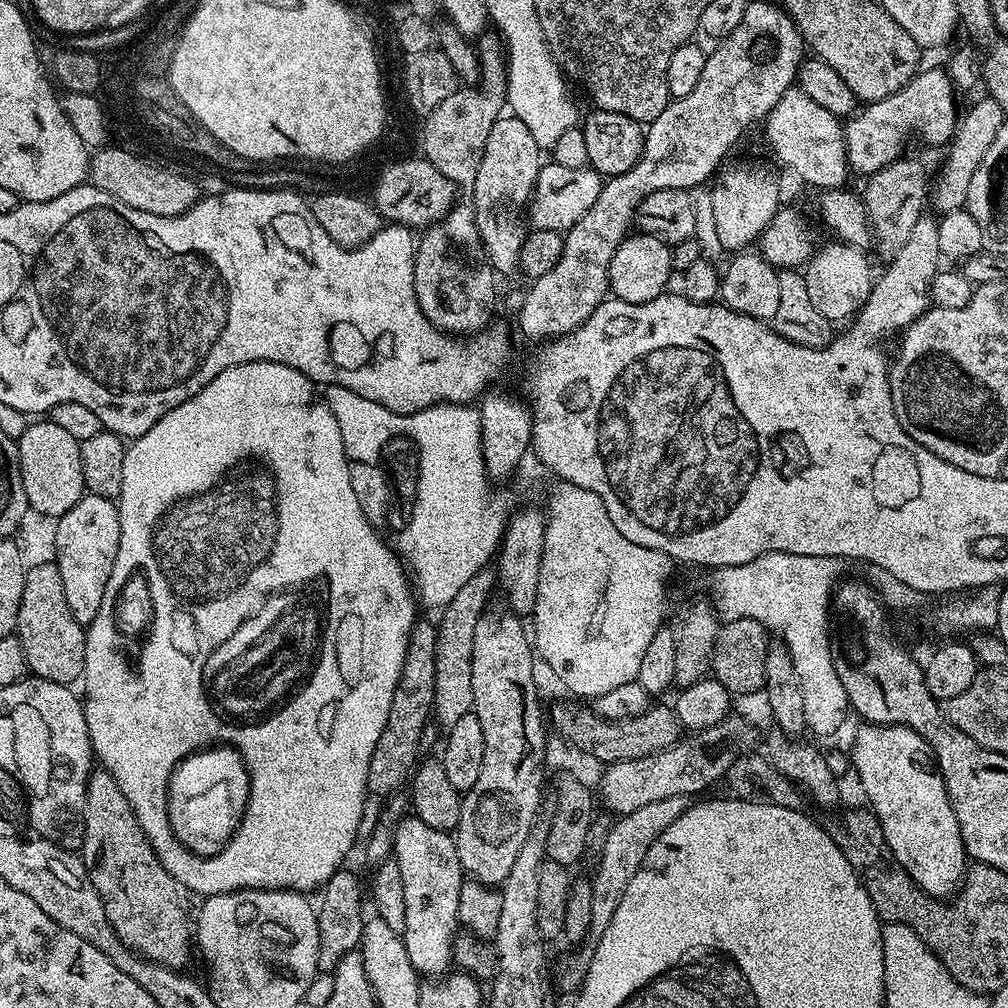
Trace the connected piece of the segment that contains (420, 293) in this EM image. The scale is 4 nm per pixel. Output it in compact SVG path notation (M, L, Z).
M460 198L452 209L436 224L429 224L419 233L414 262L414 294L422 314L445 334L480 334L496 312L496 280L488 266L475 268L472 264L459 264L452 255L456 248L467 244L480 244L476 229L476 207L471 199Z

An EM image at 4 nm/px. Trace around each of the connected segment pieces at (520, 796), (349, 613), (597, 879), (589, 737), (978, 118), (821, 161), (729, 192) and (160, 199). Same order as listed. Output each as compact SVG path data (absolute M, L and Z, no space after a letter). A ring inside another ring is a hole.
M510 610L493 617L480 618L474 630L473 657L471 659L471 677L473 679L473 712L481 723L485 750L482 754L482 770L478 782L469 792L463 793L460 802L460 821L454 829L454 839L460 864L465 873L479 884L499 886L504 883L506 874L522 850L522 842L530 830L538 823L536 816L540 812L540 799L544 796L544 746L548 739L546 722L542 720L542 710L538 702L538 690L534 676L536 655L529 633L522 626L521 617Z
M246 362L238 366L230 366L230 370L222 370L222 374L218 374L218 378L214 378L202 390L198 390L198 394L194 394L194 398L171 408L165 416L158 418L158 422L154 422L154 426L150 426L150 430L146 434L135 437L127 445L122 462L122 494L118 501L120 510L118 558L110 582L106 582L106 594L102 598L102 607L99 608L94 622L87 625L86 628L86 658L84 659L82 677L84 717L88 727L88 737L92 743L92 751L99 767L106 769L114 778L114 782L118 782L118 790L122 790L122 794L126 794L126 802L130 802L130 806L134 810L134 818L138 818L138 826L142 826L154 854L158 854L158 862L162 862L162 866L166 866L166 870L180 883L181 889L187 890L189 893L191 893L190 891L197 892L200 898L237 892L247 888L289 888L291 892L312 894L314 891L313 893L315 893L317 890L323 889L334 873L341 871L343 864L340 863L347 858L352 843L360 836L359 824L363 818L364 800L369 795L367 770L370 768L371 755L378 743L378 738L382 738L382 730L386 730L386 718L390 718L390 702L394 702L394 690L398 686L398 678L402 674L402 662L406 654L408 635L418 619L418 613L416 613L418 600L414 595L413 585L406 575L406 568L400 556L390 547L389 541L387 544L380 537L381 533L372 527L366 514L362 514L362 506L356 504L354 490L350 487L349 463L348 455L344 453L342 446L342 434L338 431L338 422L334 419L334 414L330 414L330 406L322 399L317 385L298 370L294 370L290 366L282 366L278 362ZM136 564L140 564L140 568L148 568L148 580L152 580L152 592L156 592L156 636L152 636L152 644L148 644L148 652L144 652L144 661L132 667L126 662L122 662L120 656L116 656L116 652L112 652L112 648L116 648L116 636L112 633L112 600L116 600L116 588L120 588L120 584L124 584L124 576L128 576L128 572L132 572L132 568L136 568ZM209 746L235 748L243 758L244 765L248 767L248 781L251 782L252 789L248 795L248 805L244 811L242 822L238 826L234 838L221 850L219 856L195 856L190 850L186 850L186 846L182 846L182 842L178 842L178 838L174 838L174 830L170 826L170 818L168 817L168 783L172 772L180 765L180 761Z
M675 796L674 798L661 798L659 802L650 802L634 810L634 814L619 817L616 825L608 832L604 840L604 857L596 868L596 873L590 876L592 882L592 917L588 938L575 949L576 952L564 964L560 972L560 984L564 988L579 989L584 983L584 976L590 966L590 958L594 954L596 944L606 934L606 926L610 926L610 918L614 918L614 910L618 910L618 902L622 902L622 894L626 894L626 886L630 886L630 878L640 872L642 862L646 858L646 850L654 846L658 834L670 826L676 818L682 815L690 806L689 797Z
M556 704L552 708L550 724L560 739L578 750L584 750L607 766L614 762L626 762L634 758L646 758L667 748L673 748L682 738L680 720L675 707L664 704L651 706L644 713L626 720L605 720L595 711L579 708L576 704Z
M981 95L981 100L976 100L968 108L968 113L961 115L958 120L958 127L955 136L947 147L948 161L944 164L944 169L940 172L940 185L936 188L936 193L931 193L930 200L936 203L935 211L943 214L953 212L956 208L963 208L967 205L970 194L970 181L974 178L974 170L982 166L982 158L986 158L986 150L990 150L990 142L998 138L998 130L1006 122L1006 113L998 102L990 95Z
M793 86L786 90L786 94L782 94L782 98L778 98L778 106L774 106L774 110L766 117L764 126L773 154L794 175L813 184L816 190L845 187L844 179L850 176L850 169L841 117L830 114L830 110L818 106L818 102L811 100L800 87Z
M740 160L737 164L725 163L710 189L719 241L732 254L755 245L766 230L770 218L774 218L774 214L782 207L780 180L775 170L764 164L755 164L752 160Z
M107 146L99 149L91 157L88 180L92 187L106 190L110 198L118 198L118 202L126 202L126 206L134 206L134 210L146 210L146 214L181 216L183 212L193 208L198 199L197 181L193 177L172 174L164 170L157 172L132 156L124 155L122 152L111 152Z

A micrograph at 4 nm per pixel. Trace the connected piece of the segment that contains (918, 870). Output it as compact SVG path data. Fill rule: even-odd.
M865 723L864 728L860 728L856 732L856 737L852 740L852 764L856 767L856 776L860 779L860 788L864 791L867 807L875 812L876 817L880 820L882 826L882 834L886 838L886 842L890 846L890 850L894 854L894 858L906 870L906 874L920 887L923 892L937 898L955 897L958 889L961 887L964 873L966 871L966 853L964 851L964 843L962 842L962 834L958 826L958 818L952 809L952 803L948 797L948 791L944 785L944 779L939 768L936 767L936 758L932 754L932 747L926 742L926 738L922 738L922 734L918 734L914 730L902 727L900 724L869 724Z

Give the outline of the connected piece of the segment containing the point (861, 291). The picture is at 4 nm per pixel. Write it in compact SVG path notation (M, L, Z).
M831 242L826 248L820 249L815 256L807 261L803 278L806 282L806 290L809 291L809 299L812 300L813 307L817 308L823 317L833 322L839 322L846 317L849 319L858 312L864 304L866 298L872 292L874 283L874 272L870 270L870 264L866 255L861 249L850 247L843 242Z

